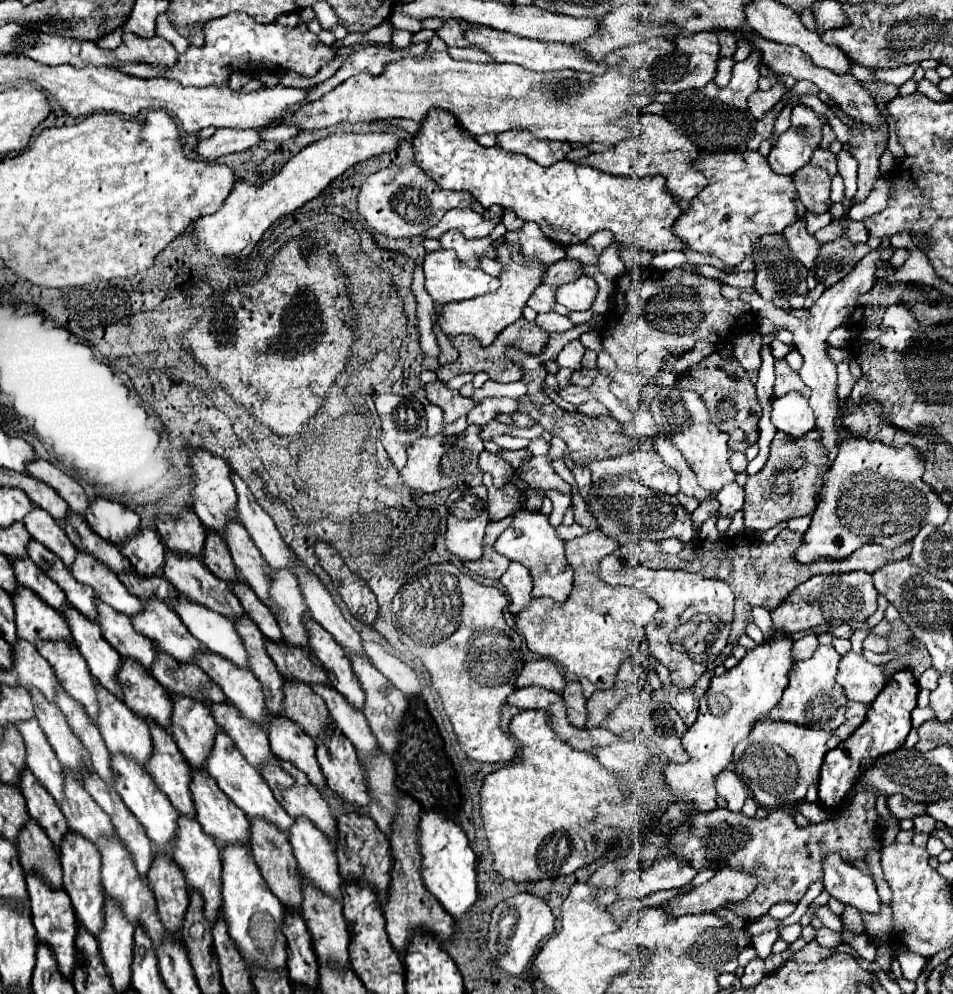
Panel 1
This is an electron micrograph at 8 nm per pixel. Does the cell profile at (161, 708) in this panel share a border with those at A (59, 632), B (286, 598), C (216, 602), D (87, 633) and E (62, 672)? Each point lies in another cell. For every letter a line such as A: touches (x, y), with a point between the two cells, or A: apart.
A: apart
B: apart
C: apart
D: touches (116, 678)
E: apart

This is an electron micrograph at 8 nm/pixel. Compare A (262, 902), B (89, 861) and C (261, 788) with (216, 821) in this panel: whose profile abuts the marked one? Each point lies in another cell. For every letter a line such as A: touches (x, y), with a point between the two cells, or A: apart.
A: touches (236, 843)
B: apart
C: touches (226, 794)

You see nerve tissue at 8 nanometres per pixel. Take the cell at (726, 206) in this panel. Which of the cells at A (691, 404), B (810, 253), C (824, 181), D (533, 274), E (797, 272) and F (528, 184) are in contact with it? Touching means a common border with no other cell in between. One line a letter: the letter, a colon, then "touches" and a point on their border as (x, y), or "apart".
A: apart
B: touches (789, 225)
C: touches (794, 185)
D: apart
E: touches (761, 237)
F: touches (674, 234)

